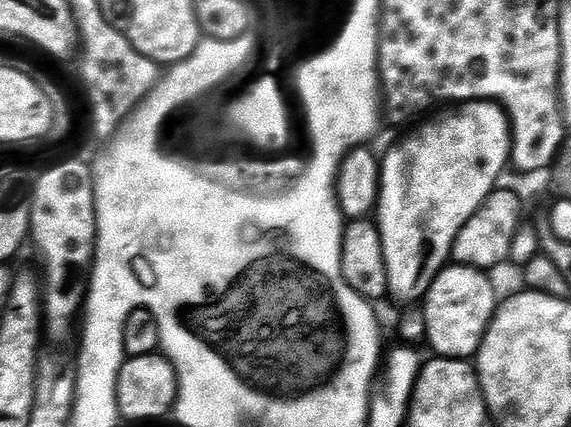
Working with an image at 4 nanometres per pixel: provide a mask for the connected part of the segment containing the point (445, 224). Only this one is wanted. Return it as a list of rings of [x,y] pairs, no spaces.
[[[491,100],[482,101],[466,101],[455,106],[453,113],[444,113],[441,117],[436,117],[433,121],[425,123],[421,129],[413,131],[409,137],[404,137],[385,157],[382,157],[382,172],[379,174],[379,194],[378,194],[378,224],[380,226],[380,234],[382,235],[382,247],[386,255],[386,271],[388,272],[388,291],[394,298],[396,297],[412,297],[408,299],[420,299],[427,294],[428,288],[432,285],[432,280],[440,273],[440,270],[449,264],[452,256],[452,244],[458,235],[458,231],[462,231],[462,227],[478,212],[481,203],[492,194],[497,188],[496,180],[500,177],[500,172],[507,166],[510,161],[512,152],[512,127],[508,120],[507,112],[499,104],[493,103]]]

